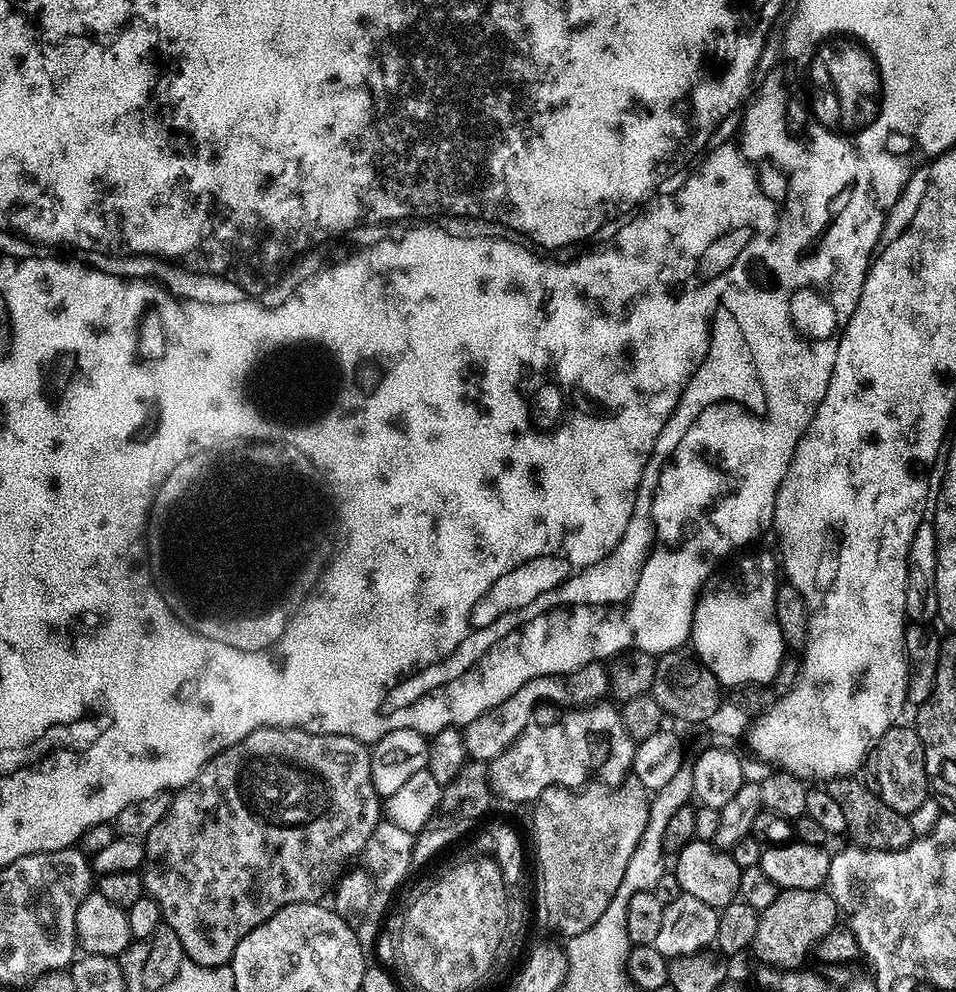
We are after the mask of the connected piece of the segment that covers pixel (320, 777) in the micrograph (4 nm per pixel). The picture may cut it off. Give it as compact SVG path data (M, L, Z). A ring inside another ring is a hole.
M255 728L246 734L246 738L234 746L223 748L217 756L210 758L203 770L173 795L162 822L158 822L158 826L154 826L154 830L143 837L142 875L145 893L160 903L163 923L172 928L174 934L178 934L187 959L211 968L227 965L234 950L238 950L238 942L242 942L250 930L262 926L262 922L266 922L266 918L274 915L279 908L291 904L315 904L323 901L324 895L329 895L338 877L352 864L351 860L363 853L364 847L370 842L370 834L374 834L382 819L382 797L376 793L374 778L370 776L371 757L369 745L354 736L323 736L317 732L306 732L303 728Z

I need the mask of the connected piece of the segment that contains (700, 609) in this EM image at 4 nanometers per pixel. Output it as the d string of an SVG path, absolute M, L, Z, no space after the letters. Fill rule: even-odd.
M768 552L738 556L725 572L720 570L709 576L701 588L692 615L690 648L721 686L771 685L786 655L782 630L778 630L774 614L778 560Z

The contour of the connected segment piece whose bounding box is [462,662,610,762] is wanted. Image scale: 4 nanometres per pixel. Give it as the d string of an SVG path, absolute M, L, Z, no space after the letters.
M603 663L587 664L565 676L535 676L526 686L521 686L506 698L506 702L498 702L494 710L486 710L486 714L478 714L474 722L463 725L462 731L466 750L474 760L490 762L498 758L520 737L522 730L526 730L533 723L536 707L539 704L553 704L559 710L586 708L590 704L601 703L609 695L608 669Z

